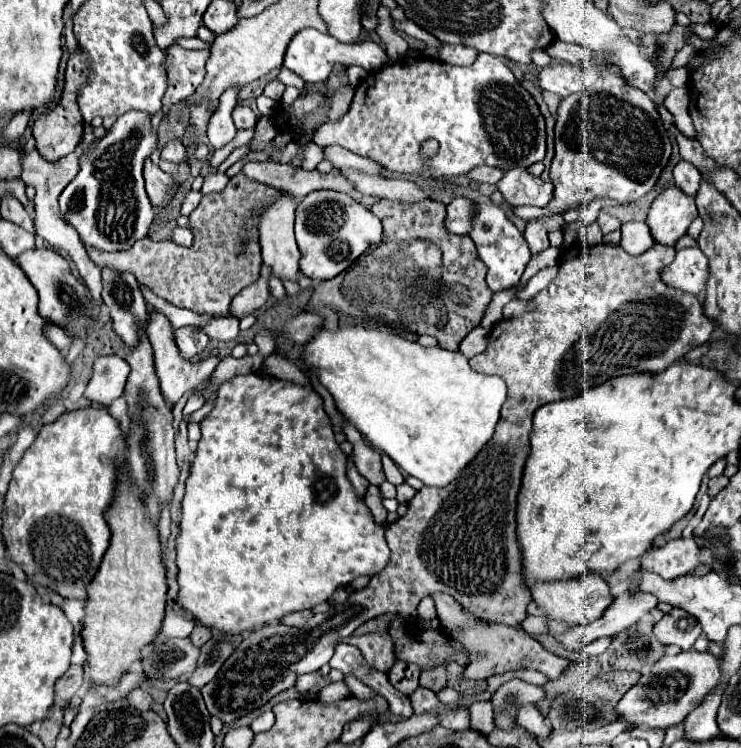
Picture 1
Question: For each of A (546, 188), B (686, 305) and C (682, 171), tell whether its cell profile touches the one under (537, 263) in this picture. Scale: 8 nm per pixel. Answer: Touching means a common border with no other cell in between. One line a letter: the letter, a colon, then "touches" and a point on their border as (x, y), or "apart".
A: apart
B: touches (560, 257)
C: apart

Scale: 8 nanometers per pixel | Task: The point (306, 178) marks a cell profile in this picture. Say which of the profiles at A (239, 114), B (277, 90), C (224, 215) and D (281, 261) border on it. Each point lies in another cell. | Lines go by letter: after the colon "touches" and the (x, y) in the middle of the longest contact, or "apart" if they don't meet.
A: apart
B: apart
C: touches (260, 181)
D: touches (290, 194)

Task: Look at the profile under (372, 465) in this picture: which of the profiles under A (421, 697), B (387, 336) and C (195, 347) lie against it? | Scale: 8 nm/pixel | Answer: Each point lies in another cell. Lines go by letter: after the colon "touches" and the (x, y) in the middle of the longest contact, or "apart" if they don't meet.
A: apart
B: touches (354, 427)
C: apart

